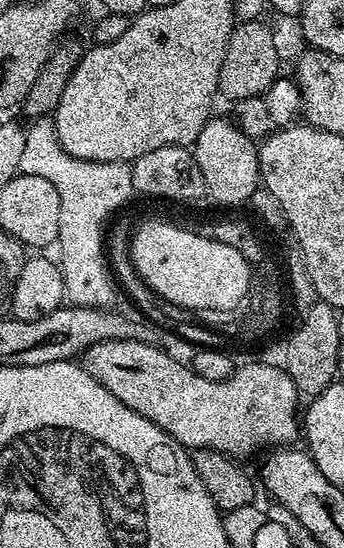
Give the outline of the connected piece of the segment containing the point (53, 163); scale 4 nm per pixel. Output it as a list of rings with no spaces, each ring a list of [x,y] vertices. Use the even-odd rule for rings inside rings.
[[[41,118],[26,128],[18,170],[21,174],[36,174],[36,178],[52,182],[56,194],[60,194],[60,230],[56,248],[62,251],[60,267],[66,300],[83,308],[113,305],[116,279],[107,257],[108,225],[115,213],[127,207],[130,196],[135,195],[130,164],[92,162],[69,156],[60,146],[53,119]]]

